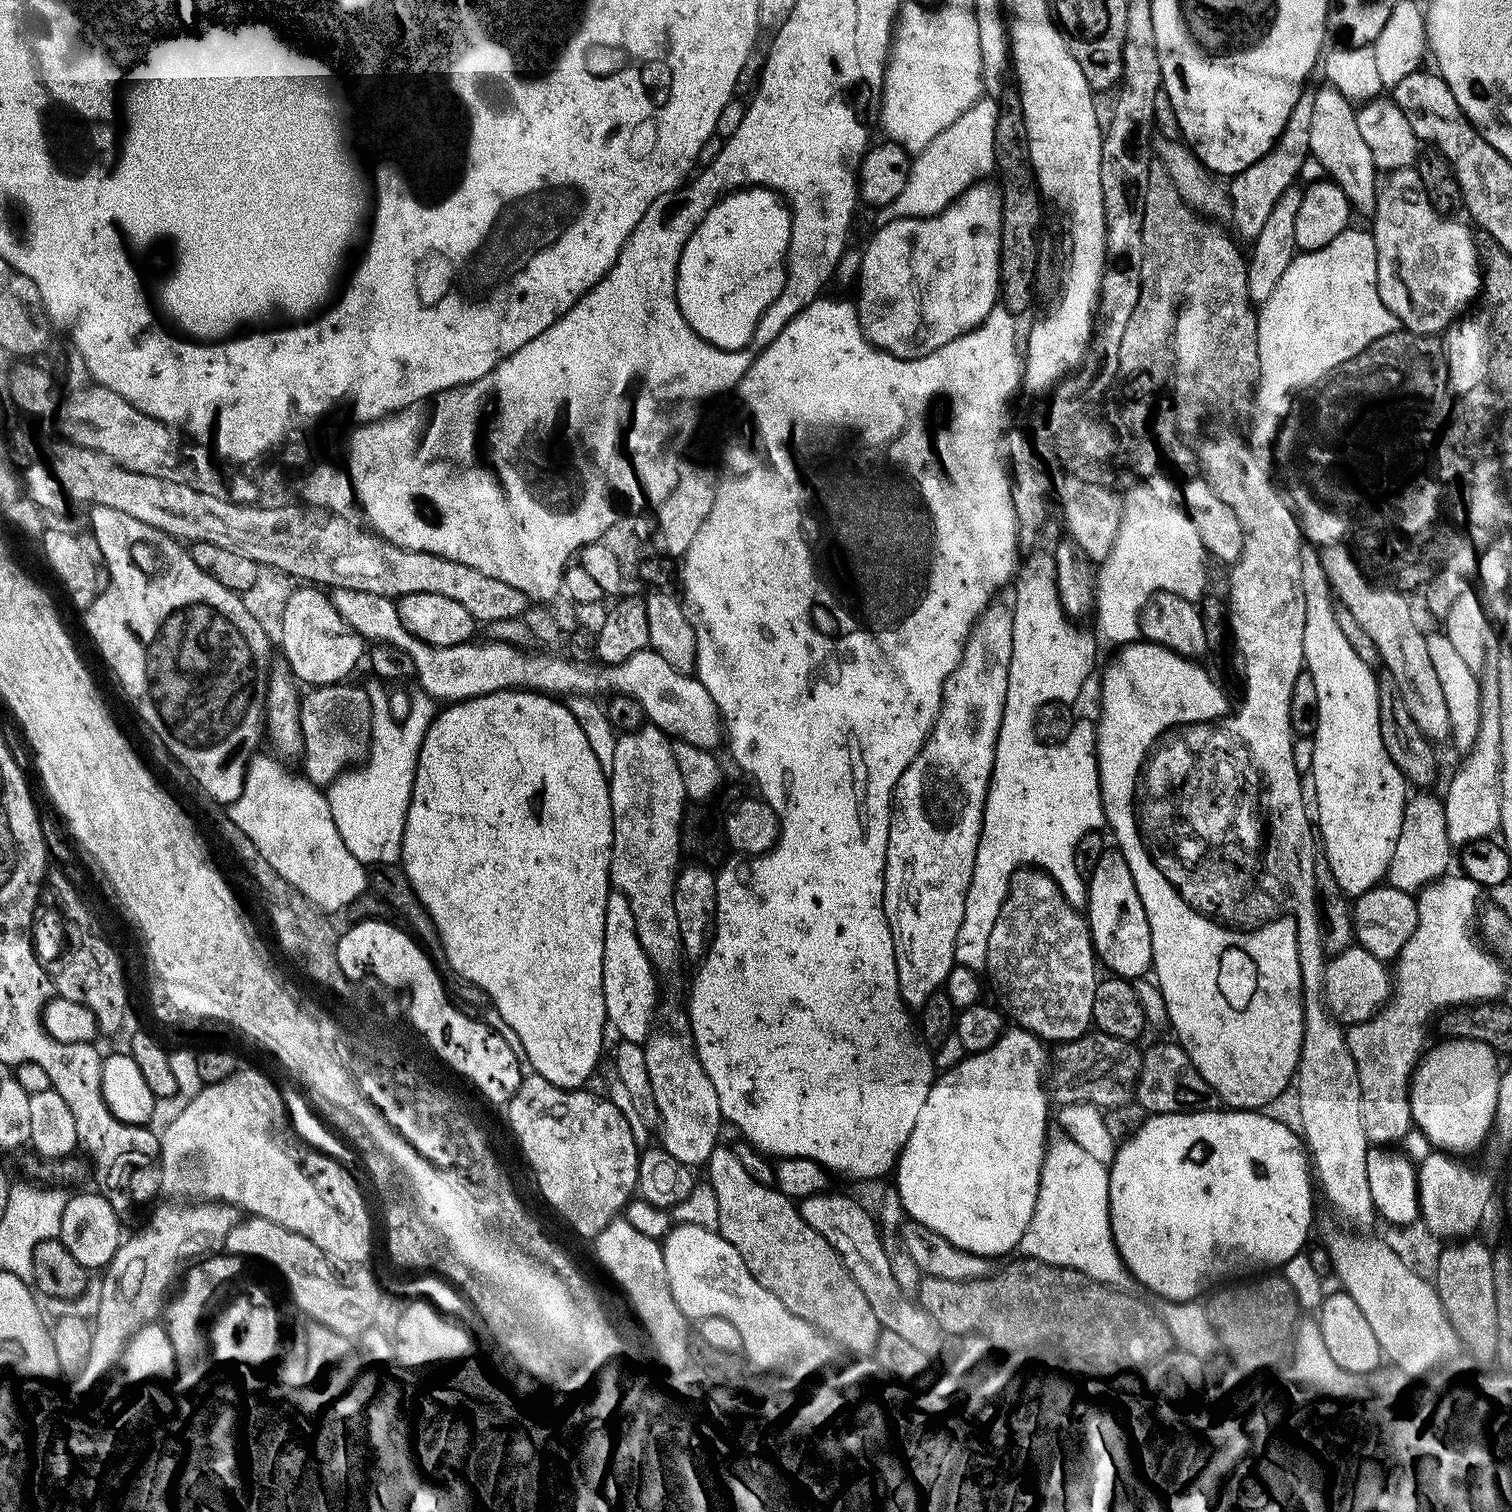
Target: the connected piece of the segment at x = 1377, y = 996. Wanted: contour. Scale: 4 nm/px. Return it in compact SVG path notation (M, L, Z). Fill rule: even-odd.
M1356 944L1335 953L1324 969L1325 1008L1335 1019L1346 1024L1373 1019L1391 997L1392 976L1386 968L1376 955Z

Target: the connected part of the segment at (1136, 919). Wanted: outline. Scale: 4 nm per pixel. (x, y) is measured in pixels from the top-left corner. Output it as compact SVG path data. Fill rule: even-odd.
M1105 850L1098 858L1092 875L1086 880L1086 919L1092 932L1092 947L1096 950L1097 961L1104 964L1113 976L1122 976L1125 980L1135 981L1152 968L1152 939L1150 922L1138 898L1130 866L1118 850Z

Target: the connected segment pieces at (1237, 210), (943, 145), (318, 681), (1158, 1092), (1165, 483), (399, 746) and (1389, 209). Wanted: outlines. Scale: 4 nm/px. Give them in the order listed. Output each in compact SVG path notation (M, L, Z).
M1305 90L1298 102L1294 102L1294 110L1290 110L1290 118L1286 118L1286 126L1282 134L1274 142L1274 146L1254 166L1246 166L1237 176L1227 181L1228 199L1231 200L1230 220L1245 236L1248 242L1256 239L1258 230L1266 226L1266 217L1274 210L1274 202L1286 194L1286 190L1297 183L1302 166L1310 158L1310 122L1314 111L1314 91Z
M988 94L981 95L979 100L957 118L930 146L911 157L908 166L908 181L902 194L894 198L884 208L879 209L880 224L888 224L891 220L905 220L908 216L937 216L947 208L971 184L983 181L984 176L996 166L994 154L994 134L996 133L996 118L1000 115L1000 104L992 101Z
M304 584L295 587L290 598L286 601L282 612L283 635L279 649L283 652L283 661L289 671L299 683L307 686L324 687L328 684L336 684L345 681L347 676L366 652L366 644L362 636L353 631L341 618L337 608L332 604L331 597L321 587Z
M1164 1040L1143 1051L1143 1064L1134 1093L1137 1105L1140 1104L1151 1115L1221 1109L1223 1100L1220 1095L1198 1073L1184 1048L1179 1043L1170 1042Z
M1164 474L1147 477L1141 484L1144 485L1135 490L1134 497L1130 496L1125 505L1124 517L1121 520L1114 546L1108 557L1099 565L1096 576L1094 635L1101 649L1119 650L1125 644L1135 644L1141 639L1140 611L1154 593L1173 592L1182 598L1196 602L1205 595L1204 587L1208 584L1209 557L1204 551L1202 534L1198 532L1193 513L1186 507L1185 493L1183 496L1179 486L1174 481L1167 480Z
M416 694L401 724L396 720L377 719L372 726L364 768L345 770L327 785L328 805L338 826L338 834L342 834L346 850L365 866L392 866L400 860L400 843L404 837L416 763L426 730L437 712L432 697Z
M1415 167L1399 168L1393 172L1385 172L1379 177L1376 185L1376 205L1370 217L1370 223L1372 223L1370 225L1370 231L1374 238L1374 246L1376 247L1376 289L1386 306L1386 310L1390 310L1390 314L1394 314L1397 321L1407 331L1417 336L1436 336L1437 334L1443 333L1449 325L1461 319L1467 313L1464 311L1467 310L1468 303L1475 296L1479 297L1482 292L1482 269L1480 267L1477 237L1472 237L1473 229L1467 223L1464 225L1462 221L1451 220L1452 218L1451 215L1439 212L1430 202L1430 198L1426 198L1426 190L1422 186L1422 178L1416 172Z

